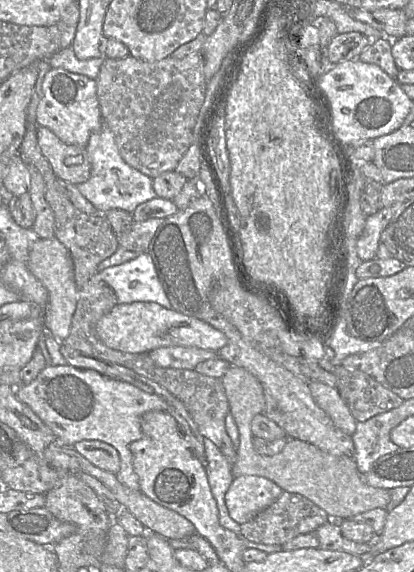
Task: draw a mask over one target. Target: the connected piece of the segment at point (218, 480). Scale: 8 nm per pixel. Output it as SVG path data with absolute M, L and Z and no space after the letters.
M204 437L205 471L211 493L217 502L219 523L222 527L240 534L240 524L234 521L226 507L225 495L233 482L232 466L219 448Z

